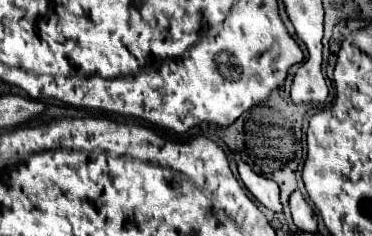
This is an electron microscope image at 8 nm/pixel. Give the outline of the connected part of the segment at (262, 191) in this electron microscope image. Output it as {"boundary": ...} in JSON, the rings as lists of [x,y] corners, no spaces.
{"boundary":[[[243,160],[237,162],[237,172],[239,172],[245,188],[247,188],[265,208],[269,208],[269,210],[273,210],[273,212],[281,212],[281,210],[283,210],[283,206],[281,206],[281,202],[279,202],[279,186],[277,186],[273,180],[263,178],[261,174],[255,174],[255,172],[251,170],[251,166],[245,164]]]}

